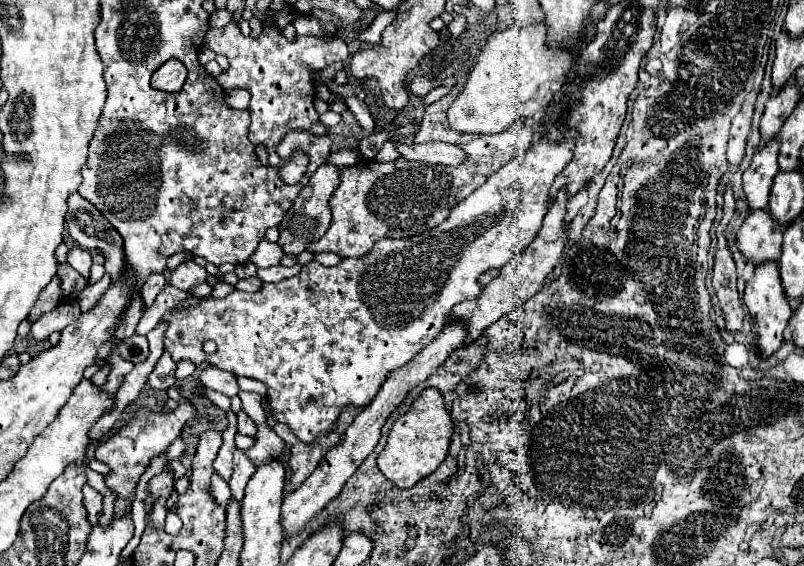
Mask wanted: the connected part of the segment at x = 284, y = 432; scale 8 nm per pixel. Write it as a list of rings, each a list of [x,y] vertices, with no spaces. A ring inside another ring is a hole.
[[[345,405],[341,419],[337,421],[337,429],[329,431],[327,435],[317,437],[315,443],[303,443],[285,423],[279,423],[275,427],[275,433],[291,447],[291,455],[289,455],[289,481],[285,483],[285,495],[293,493],[311,473],[313,469],[319,465],[319,461],[325,457],[327,451],[331,451],[335,445],[341,443],[341,439],[345,437],[345,429],[347,425],[357,417],[357,413],[363,409],[357,409],[353,405]]]

